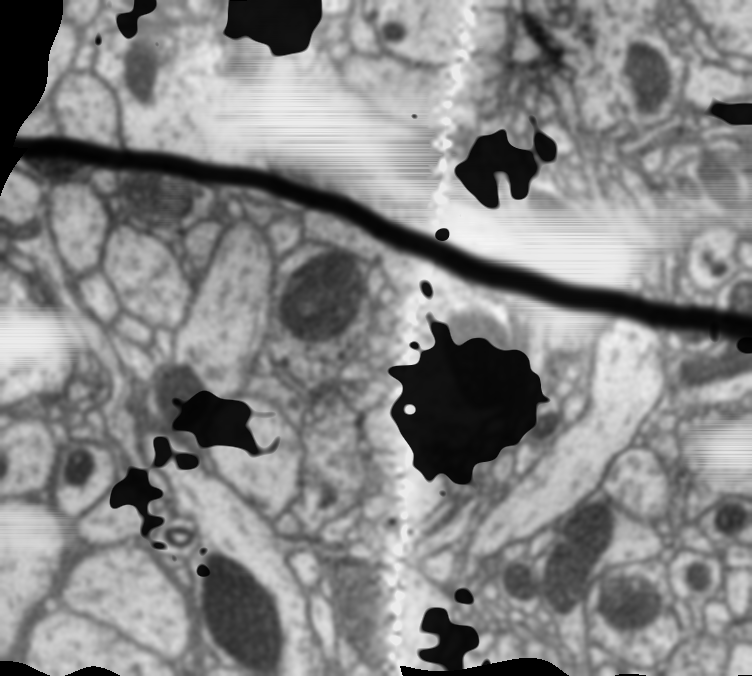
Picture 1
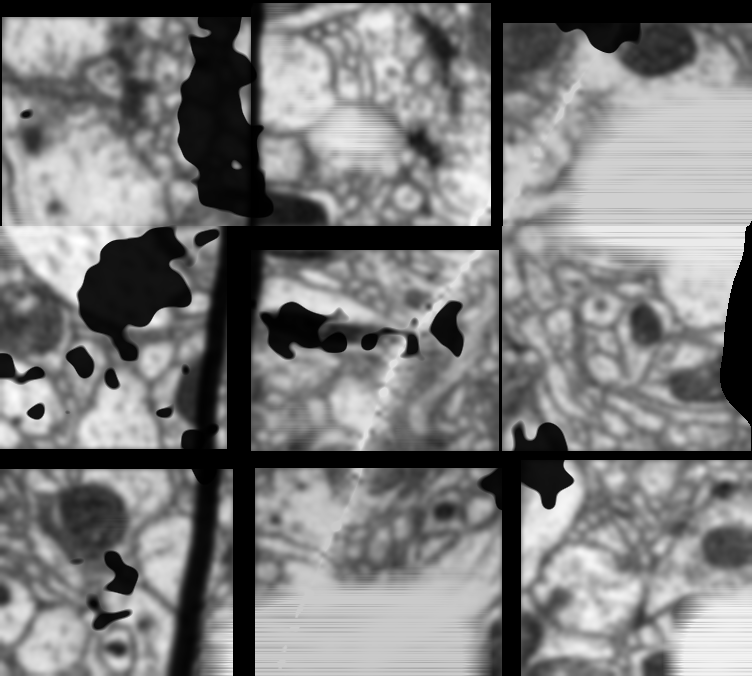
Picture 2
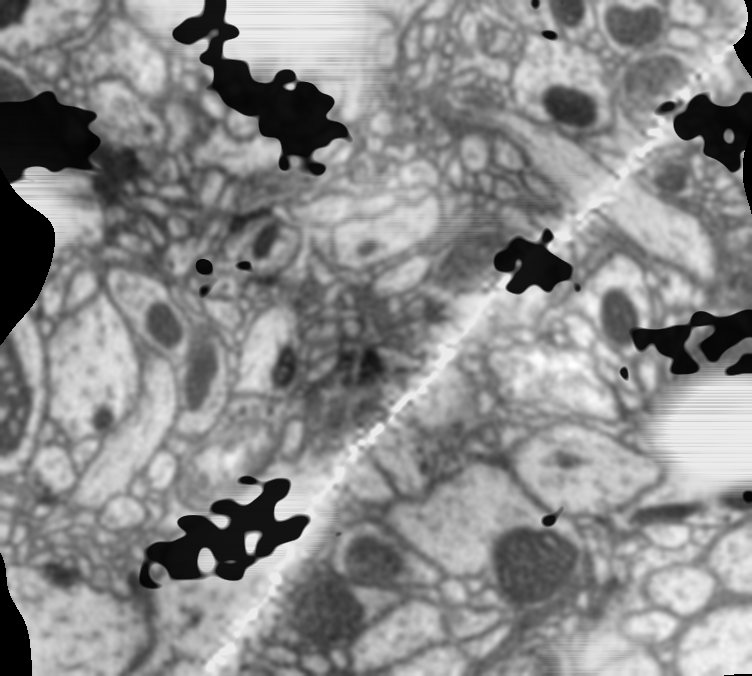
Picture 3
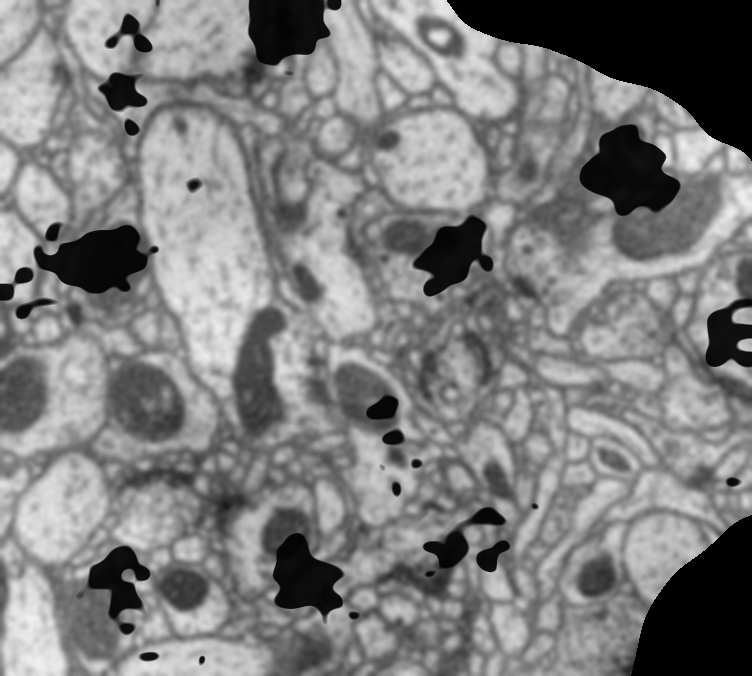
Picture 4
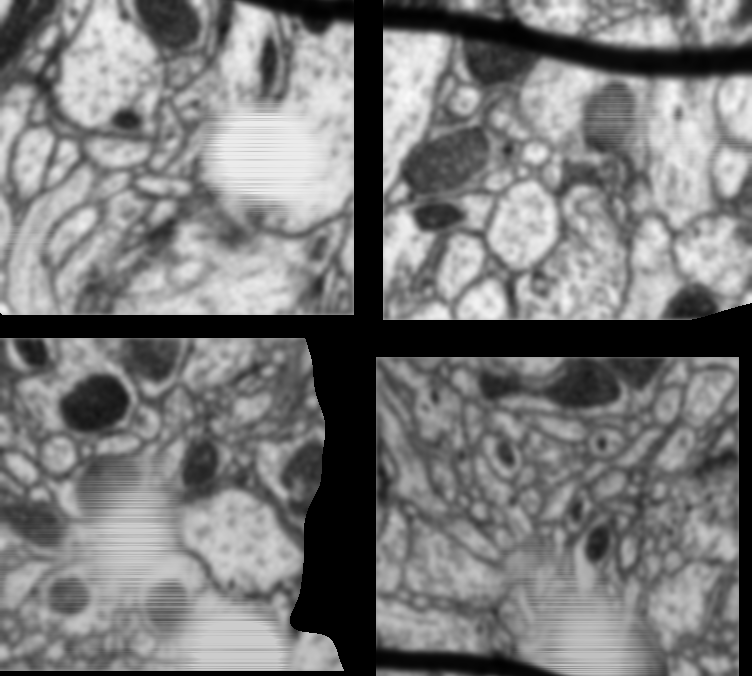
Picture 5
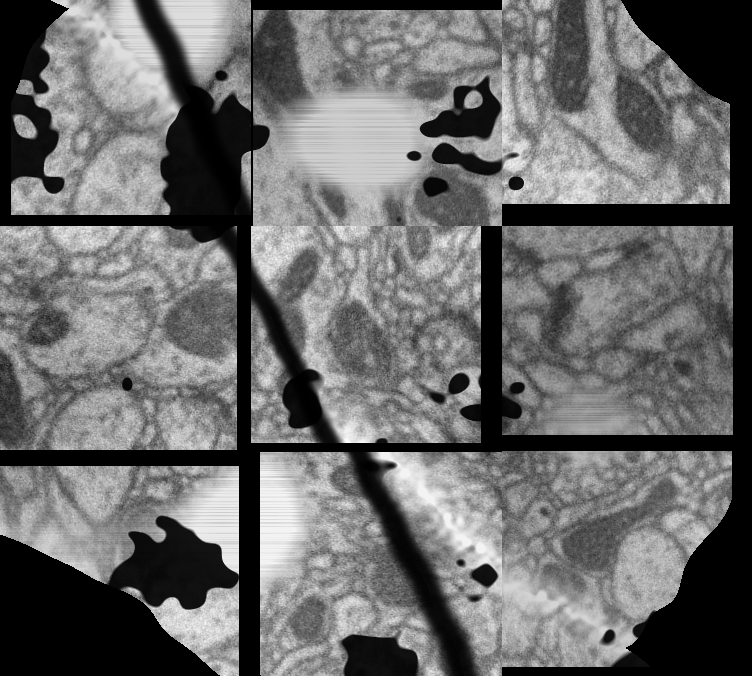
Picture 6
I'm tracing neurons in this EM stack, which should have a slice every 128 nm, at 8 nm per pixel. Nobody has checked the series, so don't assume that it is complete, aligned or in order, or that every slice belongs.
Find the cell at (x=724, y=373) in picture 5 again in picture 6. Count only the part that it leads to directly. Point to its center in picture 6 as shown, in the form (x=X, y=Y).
(x=516, y=622)

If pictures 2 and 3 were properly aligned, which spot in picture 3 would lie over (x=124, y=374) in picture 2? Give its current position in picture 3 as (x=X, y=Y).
(x=371, y=515)

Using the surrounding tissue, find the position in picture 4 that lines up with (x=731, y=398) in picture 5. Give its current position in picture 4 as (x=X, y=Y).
(x=489, y=649)

